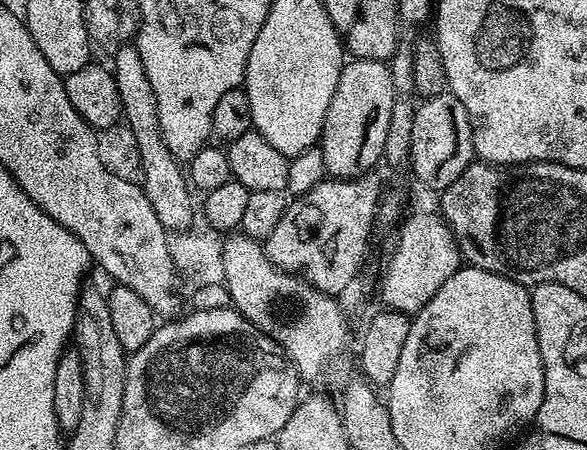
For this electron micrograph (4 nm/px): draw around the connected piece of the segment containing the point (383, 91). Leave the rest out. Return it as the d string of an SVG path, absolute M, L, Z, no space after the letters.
M359 57L346 60L342 64L339 83L335 83L335 95L331 95L331 107L327 107L327 115L323 119L323 131L319 142L330 178L363 177L366 173L378 168L377 160L380 162L385 155L387 127L391 123L394 96L391 71L386 62Z

